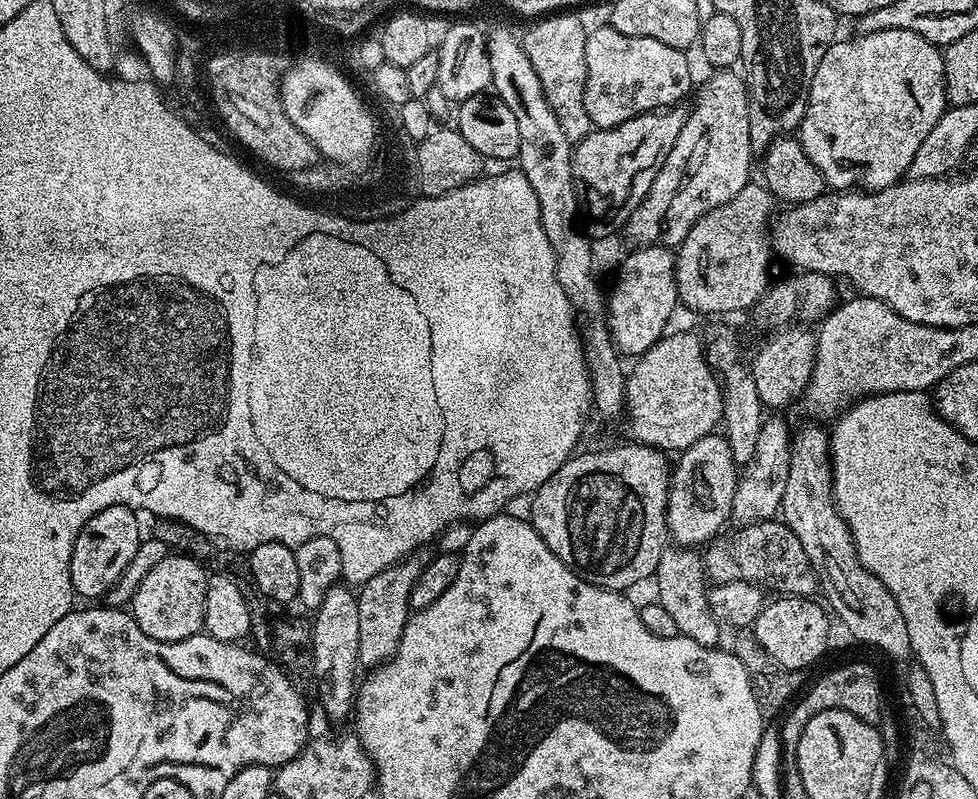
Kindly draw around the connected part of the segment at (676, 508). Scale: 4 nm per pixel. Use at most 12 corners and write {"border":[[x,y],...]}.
{"border":[[723,435],[679,453],[668,535],[696,548],[732,520],[738,465]]}

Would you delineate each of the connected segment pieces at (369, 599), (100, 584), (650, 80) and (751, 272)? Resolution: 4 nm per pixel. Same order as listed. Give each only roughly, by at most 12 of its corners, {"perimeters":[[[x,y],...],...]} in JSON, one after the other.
{"perimeters":[[[412,555],[359,585],[359,663],[398,650],[410,594],[430,561]],[[106,506],[82,526],[72,590],[92,602],[119,582],[142,541],[137,513]],[[593,27],[592,92],[693,91],[681,49]],[[749,182],[678,245],[692,312],[755,309],[774,197]]]}

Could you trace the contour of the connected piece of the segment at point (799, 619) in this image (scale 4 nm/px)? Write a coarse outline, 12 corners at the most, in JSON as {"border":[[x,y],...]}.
{"border":[[806,596],[765,603],[760,647],[808,670],[828,648],[829,613]]}

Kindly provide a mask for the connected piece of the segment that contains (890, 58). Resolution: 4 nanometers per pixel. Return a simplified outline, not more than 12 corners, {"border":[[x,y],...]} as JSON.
{"border":[[914,30],[837,39],[798,139],[832,190],[889,188],[949,107]]}

